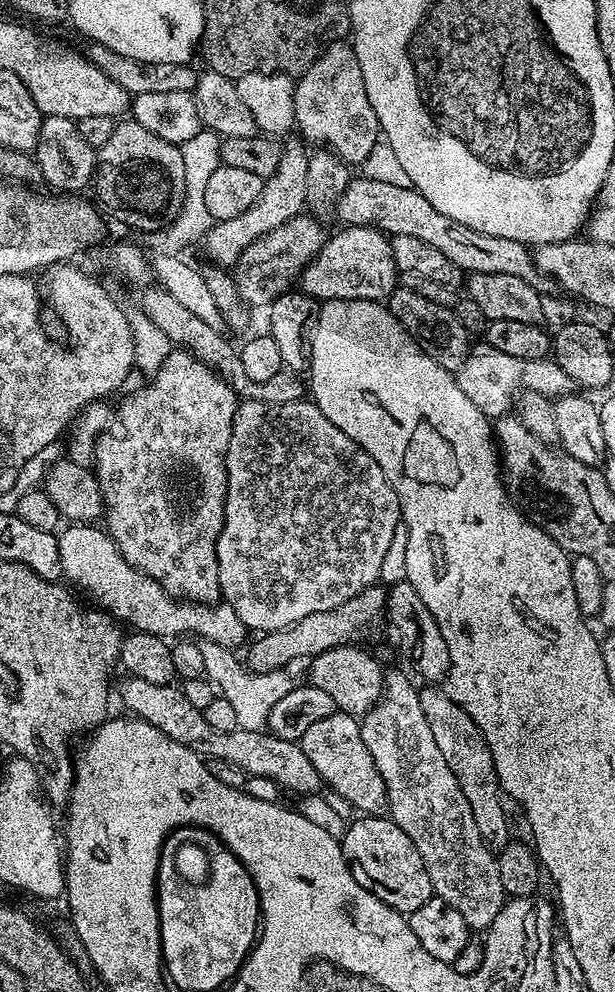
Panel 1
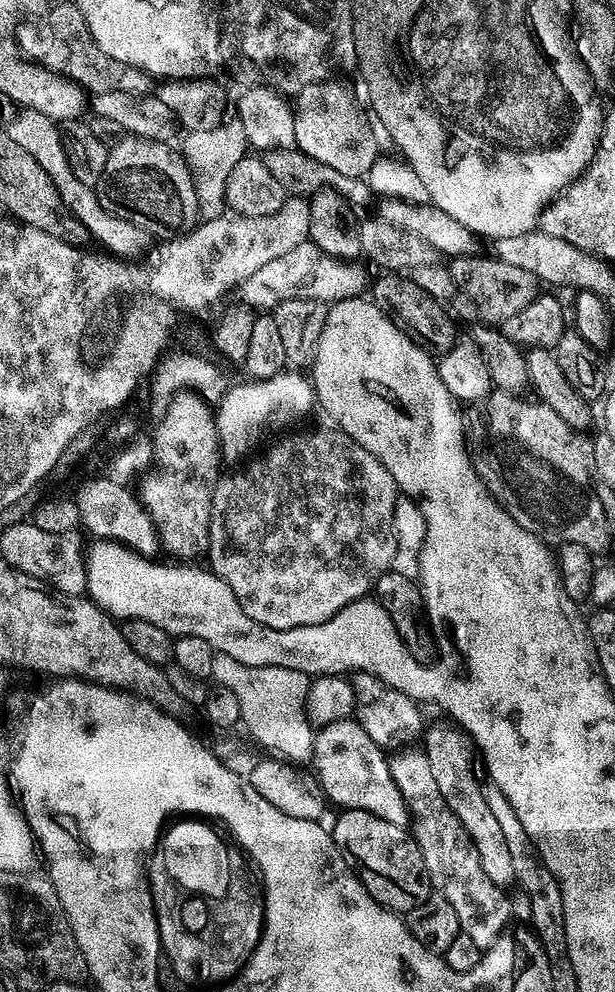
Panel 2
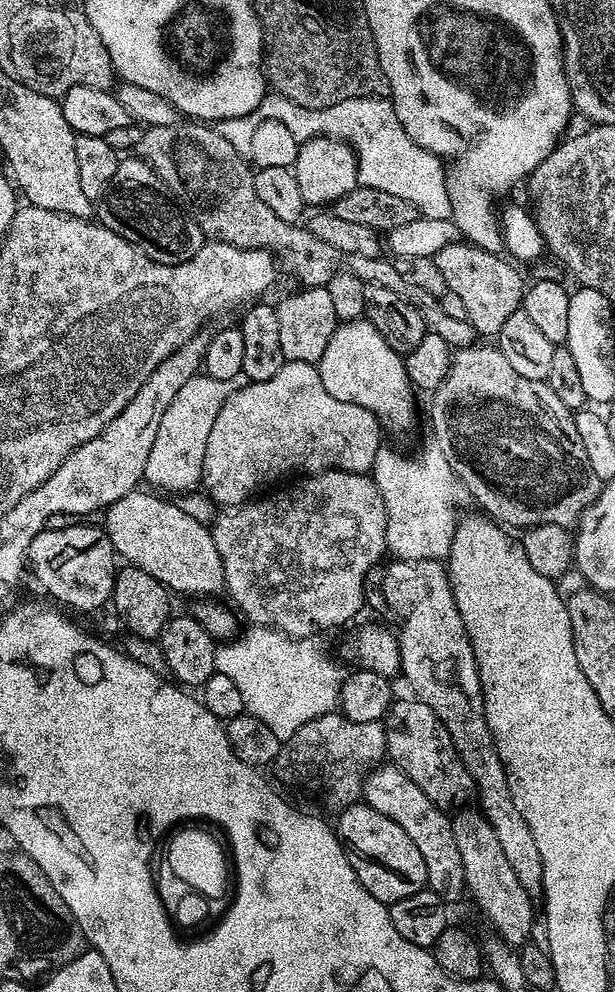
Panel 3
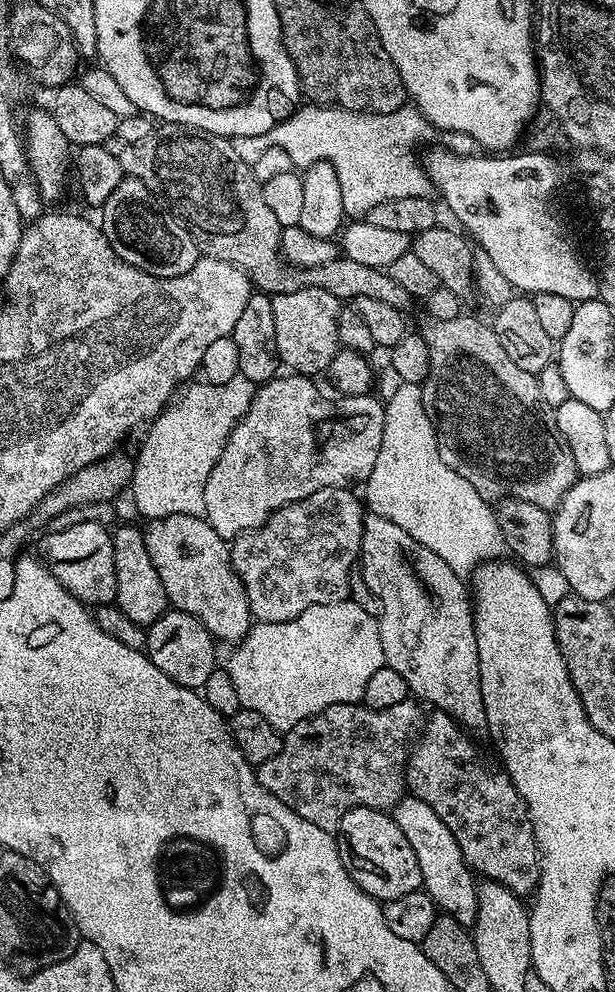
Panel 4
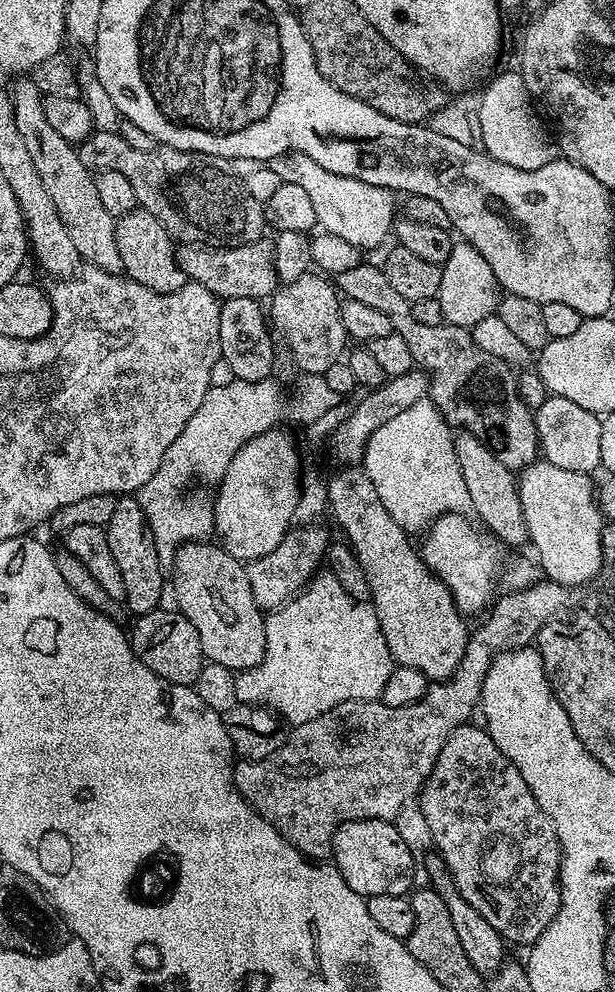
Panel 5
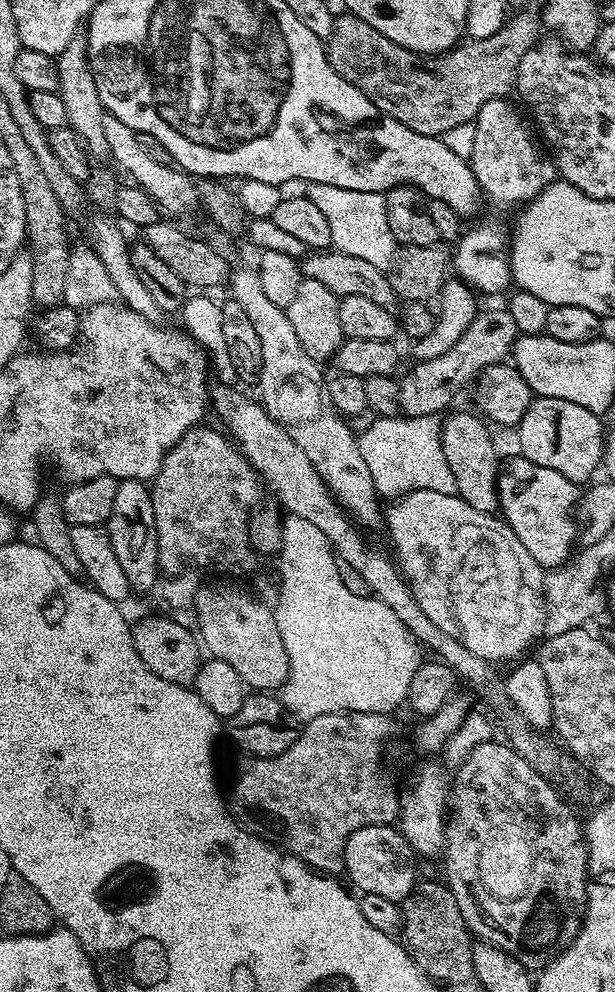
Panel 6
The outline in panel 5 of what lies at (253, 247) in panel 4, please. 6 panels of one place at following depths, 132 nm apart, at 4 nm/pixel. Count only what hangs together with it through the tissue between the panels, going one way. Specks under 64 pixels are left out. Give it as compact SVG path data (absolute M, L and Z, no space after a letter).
M93 131L79 144L78 151L82 162L93 173L109 168L118 170L123 174L130 186L134 186L137 205L145 208L172 236L173 240L183 244L201 244L210 248L230 248L239 244L250 243L261 238L266 228L264 206L246 190L244 181L236 180L224 171L218 163L217 157L207 156L201 152L187 152L171 148L165 144L157 146L154 150L134 150L130 142L120 136L119 131L102 132Z

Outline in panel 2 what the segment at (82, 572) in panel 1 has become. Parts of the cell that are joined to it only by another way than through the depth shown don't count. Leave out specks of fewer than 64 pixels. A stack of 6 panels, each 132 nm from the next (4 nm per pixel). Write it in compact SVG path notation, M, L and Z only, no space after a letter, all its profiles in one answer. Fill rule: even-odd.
M95 541L87 551L89 599L116 620L152 622L169 636L205 639L219 655L255 668L278 666L298 670L310 678L344 676L345 673L376 672L384 660L356 656L356 616L346 606L326 622L276 630L256 623L238 603L233 590L215 572L194 566L168 566L138 555L119 541ZM348 671L348 672L347 672Z

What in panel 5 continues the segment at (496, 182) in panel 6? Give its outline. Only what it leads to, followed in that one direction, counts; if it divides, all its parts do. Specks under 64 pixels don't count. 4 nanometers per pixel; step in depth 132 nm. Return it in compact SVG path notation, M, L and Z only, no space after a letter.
M518 70L498 75L486 88L478 106L478 124L483 149L493 160L515 169L536 170L559 157L559 143L546 128L541 113Z

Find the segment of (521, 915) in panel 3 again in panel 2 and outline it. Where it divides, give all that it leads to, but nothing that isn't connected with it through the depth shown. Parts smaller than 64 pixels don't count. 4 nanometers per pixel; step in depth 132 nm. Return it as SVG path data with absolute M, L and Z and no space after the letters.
M456 726L448 728L436 728L429 731L428 748L426 755L429 760L431 773L435 782L438 782L440 797L446 802L449 810L457 816L458 822L464 828L469 838L473 840L478 850L479 861L487 877L494 886L508 890L516 883L514 878L514 866L510 859L510 849L506 847L506 837L502 835L502 829L498 826L490 806L486 806L486 794L484 793L485 781L480 780L481 769L478 766L478 753L471 736Z

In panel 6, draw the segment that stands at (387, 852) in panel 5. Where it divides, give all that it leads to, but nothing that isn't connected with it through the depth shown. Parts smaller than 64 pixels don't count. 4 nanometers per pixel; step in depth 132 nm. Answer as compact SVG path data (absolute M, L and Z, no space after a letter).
M391 824L362 826L362 830L354 830L350 834L344 847L344 872L352 879L351 887L360 894L379 894L382 898L390 898L397 902L403 902L412 892L412 887L418 883L416 860L418 861L418 856L413 852L411 842L404 837L399 827Z

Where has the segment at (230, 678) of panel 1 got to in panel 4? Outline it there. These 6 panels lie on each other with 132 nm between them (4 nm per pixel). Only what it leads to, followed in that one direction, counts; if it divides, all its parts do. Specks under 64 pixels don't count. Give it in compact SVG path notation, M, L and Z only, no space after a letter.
M350 598L339 600L333 604L310 606L310 610L302 610L302 614L298 618L287 620L286 622L270 622L269 624L263 622L253 623L244 636L244 639L239 641L233 648L236 649L233 650L228 664L226 663L226 671L228 671L230 678L234 682L240 707L246 710L254 710L254 714L262 714L262 718L266 718L266 722L270 722L270 726L277 728L281 734L289 732L294 726L298 726L298 722L309 720L314 714L318 714L335 704L361 703L364 699L364 691L370 682L370 678L374 678L374 674L378 674L378 670L385 667L379 619L371 616L366 610L362 610L362 606L358 606Z

